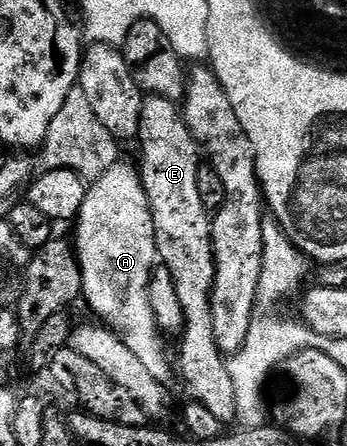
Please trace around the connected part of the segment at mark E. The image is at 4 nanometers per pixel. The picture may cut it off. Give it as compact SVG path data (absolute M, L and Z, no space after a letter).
M160 95L144 98L137 146L140 151L137 170L151 206L157 259L169 269L169 277L173 277L185 313L179 363L177 359L178 378L179 375L183 378L191 394L188 396L194 402L205 405L217 421L231 425L237 419L237 397L227 359L217 349L217 337L213 337L211 291L215 287L215 250L211 244L212 216L197 189L201 148L183 120L183 112L176 100Z

